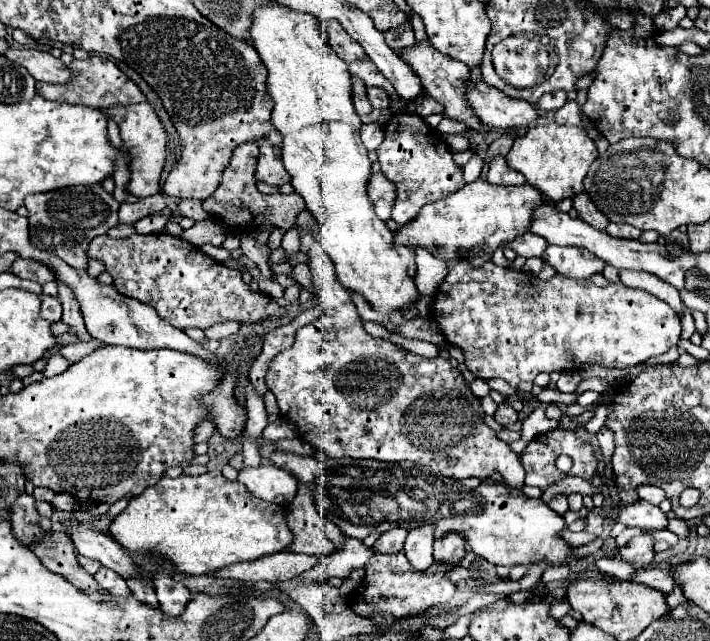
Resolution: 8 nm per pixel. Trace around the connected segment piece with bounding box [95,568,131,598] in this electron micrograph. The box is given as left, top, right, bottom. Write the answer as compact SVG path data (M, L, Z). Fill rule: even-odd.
M99 568L99 572L95 574L95 580L101 588L105 588L109 594L115 594L115 596L131 596L131 590L127 588L125 580L113 572L113 570L107 570L107 568Z

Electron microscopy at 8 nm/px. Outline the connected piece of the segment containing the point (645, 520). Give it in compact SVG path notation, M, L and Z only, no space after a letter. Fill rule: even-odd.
M619 500L617 504L613 504L613 508L617 508L617 520L625 526L651 528L651 530L667 528L667 516L661 512L659 506L653 506L647 500L639 500L633 504L625 504Z

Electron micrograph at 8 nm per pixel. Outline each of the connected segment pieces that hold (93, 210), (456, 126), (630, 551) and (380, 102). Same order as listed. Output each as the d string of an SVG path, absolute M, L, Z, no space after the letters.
M101 184L61 188L43 194L31 194L25 198L25 208L29 210L29 240L35 248L61 258L75 270L87 270L87 244L109 228L119 224L117 210L119 202L103 190Z
M443 116L443 120L439 122L437 130L439 130L441 134L449 136L449 134L461 134L461 132L465 132L465 130L467 130L467 126L465 126L463 122L459 124L457 120L453 120L453 118L449 118L449 116Z
M639 534L635 538L631 538L619 552L623 558L627 558L629 562L639 562L639 564L649 564L655 558L655 548L653 548L655 540L651 534Z
M367 86L367 98L373 104L373 108L379 108L379 110L389 108L389 98L387 98L385 90L381 90L377 86Z

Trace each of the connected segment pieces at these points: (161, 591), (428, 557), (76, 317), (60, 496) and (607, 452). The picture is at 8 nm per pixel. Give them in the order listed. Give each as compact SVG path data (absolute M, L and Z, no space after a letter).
M159 568L157 574L153 576L153 584L159 606L161 610L167 610L167 614L181 614L183 606L191 600L191 592L183 586L183 582L175 580L163 568Z
M427 524L421 528L413 528L405 540L405 556L415 568L429 568L434 562L433 544L435 541L435 526Z
M57 282L57 288L59 288L59 300L63 304L63 322L71 326L71 332L75 332L79 336L79 340L89 342L91 336L85 330L83 316L81 316L81 310L79 310L79 302L77 302L71 286L67 286L63 282Z
M58 493L54 496L51 504L61 511L73 513L74 502L75 499L70 494Z
M603 426L596 435L596 438L602 452L602 460L606 465L609 465L611 463L612 455L614 452L613 432L606 426Z

